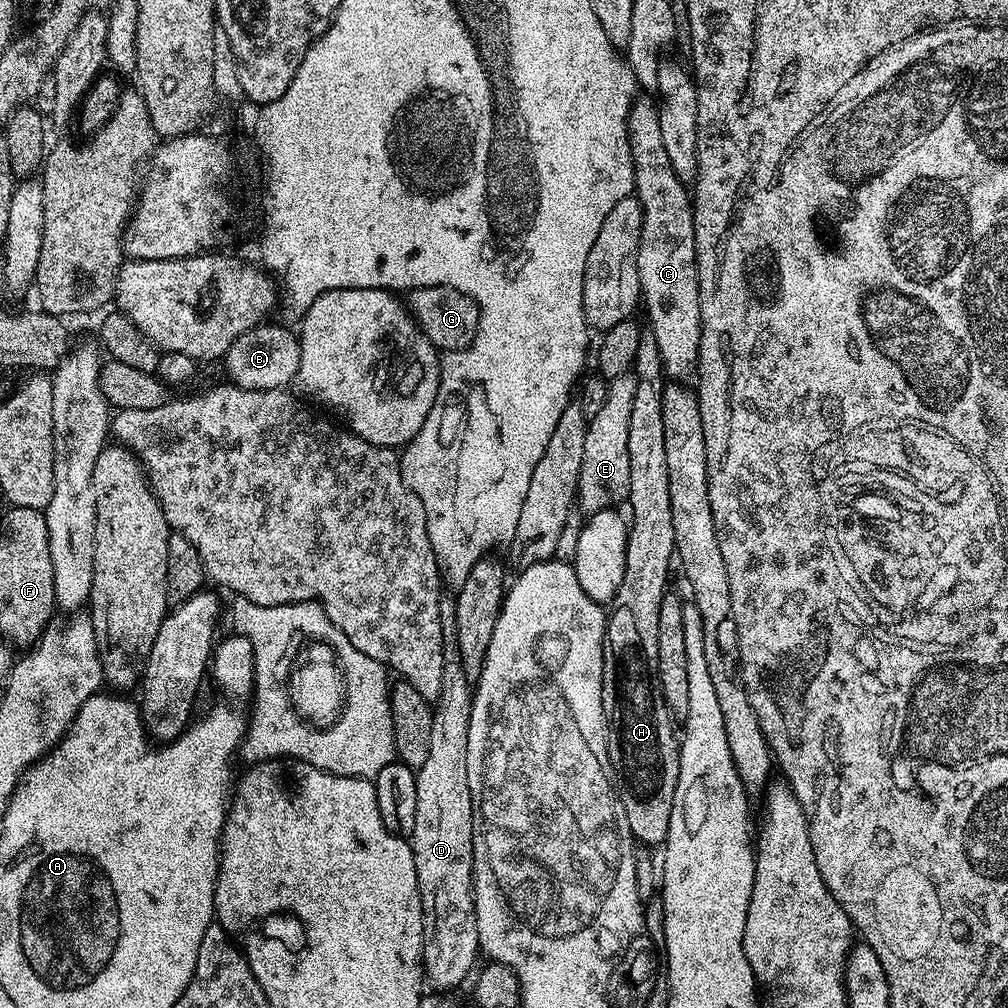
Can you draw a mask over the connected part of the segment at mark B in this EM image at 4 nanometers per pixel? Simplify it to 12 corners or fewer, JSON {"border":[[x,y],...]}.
{"border":[[259,324],[222,357],[246,390],[284,388],[300,361],[297,333]]}

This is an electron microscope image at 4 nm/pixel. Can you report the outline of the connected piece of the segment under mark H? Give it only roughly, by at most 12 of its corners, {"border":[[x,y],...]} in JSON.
{"border":[[640,335],[632,518],[606,616],[608,762],[641,845],[668,839],[680,741],[658,682],[676,543],[666,373]]}

